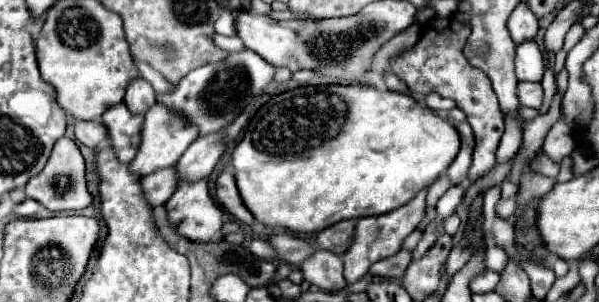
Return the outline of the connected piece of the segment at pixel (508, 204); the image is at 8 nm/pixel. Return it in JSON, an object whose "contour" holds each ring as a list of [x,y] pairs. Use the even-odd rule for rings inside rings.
{"contour":[[[513,196],[513,198],[509,198],[509,200],[499,200],[499,204],[497,204],[497,214],[499,214],[501,218],[507,218],[507,216],[511,216],[511,214],[515,212],[515,206],[517,206],[517,196]]]}

